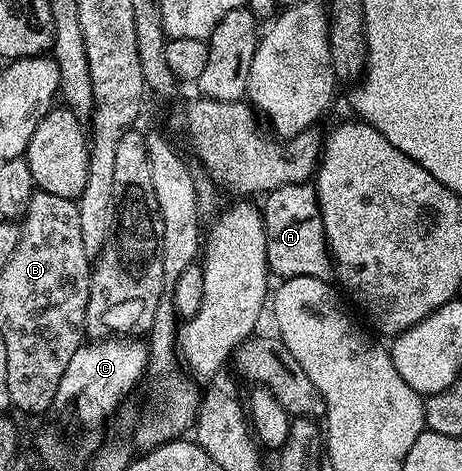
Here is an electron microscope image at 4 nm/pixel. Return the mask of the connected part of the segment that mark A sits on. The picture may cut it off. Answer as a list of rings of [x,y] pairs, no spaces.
[[[309,182],[304,183],[289,183],[284,185],[280,189],[269,192],[265,196],[266,204],[261,204],[260,210],[262,213],[262,220],[266,226],[266,266],[279,280],[291,279],[292,277],[316,277],[317,279],[325,279],[327,281],[335,278],[334,273],[334,260],[330,257],[330,246],[326,244],[326,234],[324,233],[324,221],[322,220],[322,214],[318,208],[318,192],[314,190],[313,186]]]

